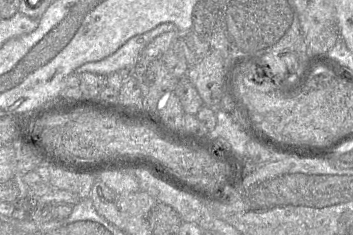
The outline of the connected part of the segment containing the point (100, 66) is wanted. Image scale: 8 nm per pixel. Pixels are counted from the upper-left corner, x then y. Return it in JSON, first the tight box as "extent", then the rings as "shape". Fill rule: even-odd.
{"extent":[74,23,176,76],"shape":[[[163,23],[154,29],[136,35],[124,43],[112,55],[96,62],[89,62],[78,67],[74,74],[79,75],[85,72],[107,76],[124,68],[134,68],[140,59],[143,49],[159,35],[176,30],[173,23]]]}

